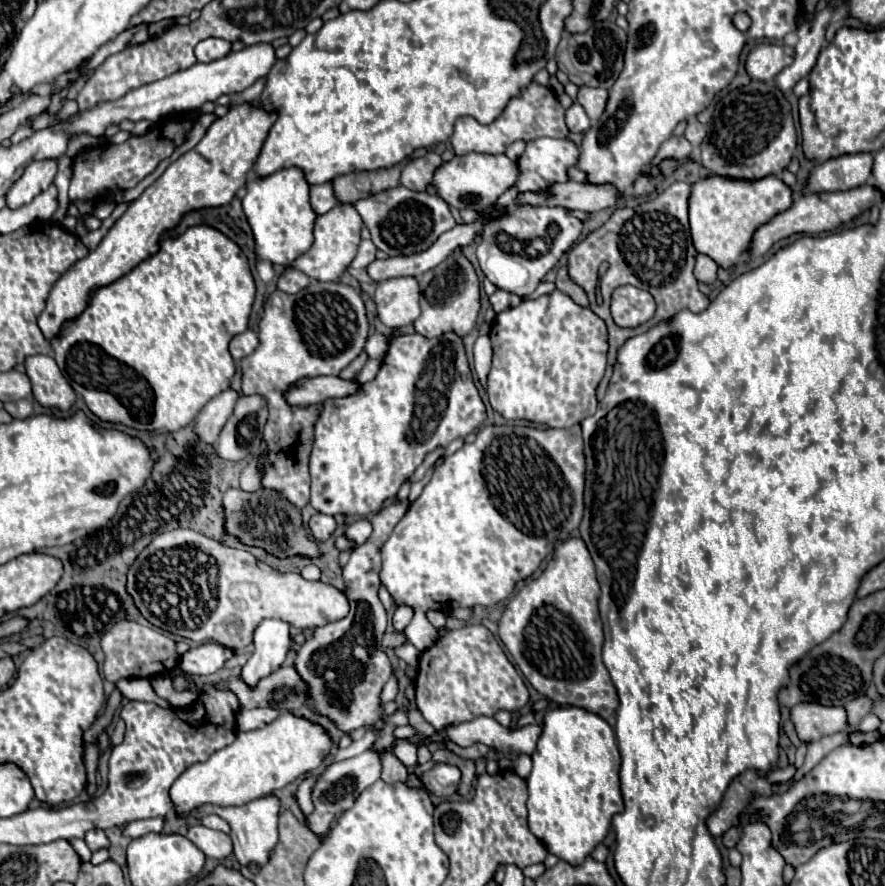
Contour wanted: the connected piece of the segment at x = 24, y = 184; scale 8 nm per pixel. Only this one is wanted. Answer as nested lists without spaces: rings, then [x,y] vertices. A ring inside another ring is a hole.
[[[35,160],[31,162],[23,176],[7,192],[7,206],[19,208],[25,202],[31,202],[41,190],[53,182],[57,174],[57,160]]]

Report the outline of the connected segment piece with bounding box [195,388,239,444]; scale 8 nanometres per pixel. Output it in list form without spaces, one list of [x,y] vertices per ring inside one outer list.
[[[227,388],[203,406],[203,410],[195,420],[197,422],[195,432],[199,434],[199,438],[203,438],[203,442],[211,442],[211,444],[217,442],[221,428],[225,426],[227,418],[233,414],[237,398],[239,394],[233,388]]]

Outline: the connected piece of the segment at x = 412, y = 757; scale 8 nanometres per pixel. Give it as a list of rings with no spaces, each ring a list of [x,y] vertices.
[[[399,740],[393,746],[393,752],[407,768],[413,768],[417,764],[417,744],[411,744],[407,740]]]

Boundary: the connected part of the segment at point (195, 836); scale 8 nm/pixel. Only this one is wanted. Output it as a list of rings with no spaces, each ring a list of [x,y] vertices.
[[[193,824],[193,826],[189,826],[187,838],[189,838],[205,856],[215,858],[215,860],[223,860],[223,858],[227,858],[227,856],[233,852],[233,844],[231,844],[229,834],[219,832],[219,830],[205,828],[203,824]]]

